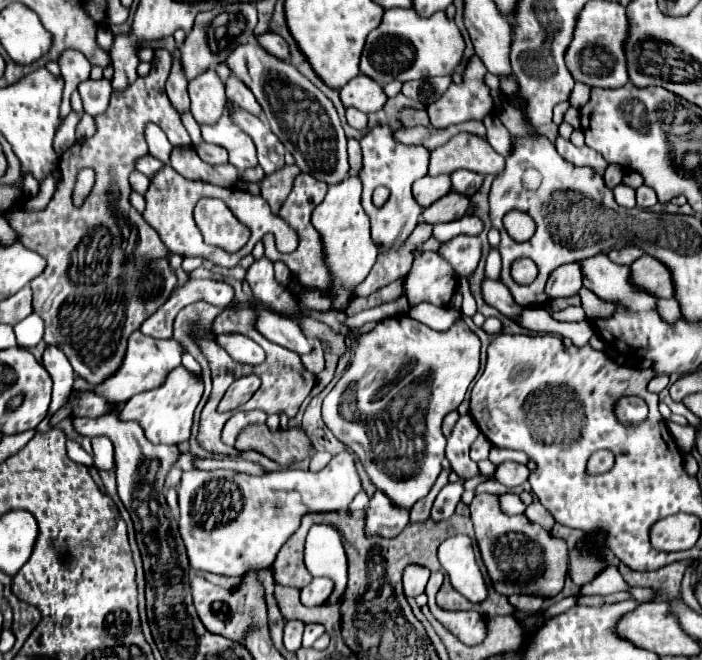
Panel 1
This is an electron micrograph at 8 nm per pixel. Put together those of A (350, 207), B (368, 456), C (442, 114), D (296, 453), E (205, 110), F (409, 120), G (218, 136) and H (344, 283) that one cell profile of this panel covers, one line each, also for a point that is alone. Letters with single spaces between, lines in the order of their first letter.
A H
B
C
D
E
F
G

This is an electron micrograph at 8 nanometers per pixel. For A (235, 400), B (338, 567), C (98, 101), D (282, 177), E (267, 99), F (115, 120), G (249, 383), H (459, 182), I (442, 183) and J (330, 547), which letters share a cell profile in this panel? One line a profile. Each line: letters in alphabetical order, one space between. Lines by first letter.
A G
B J
C
D
E
F
H
I

